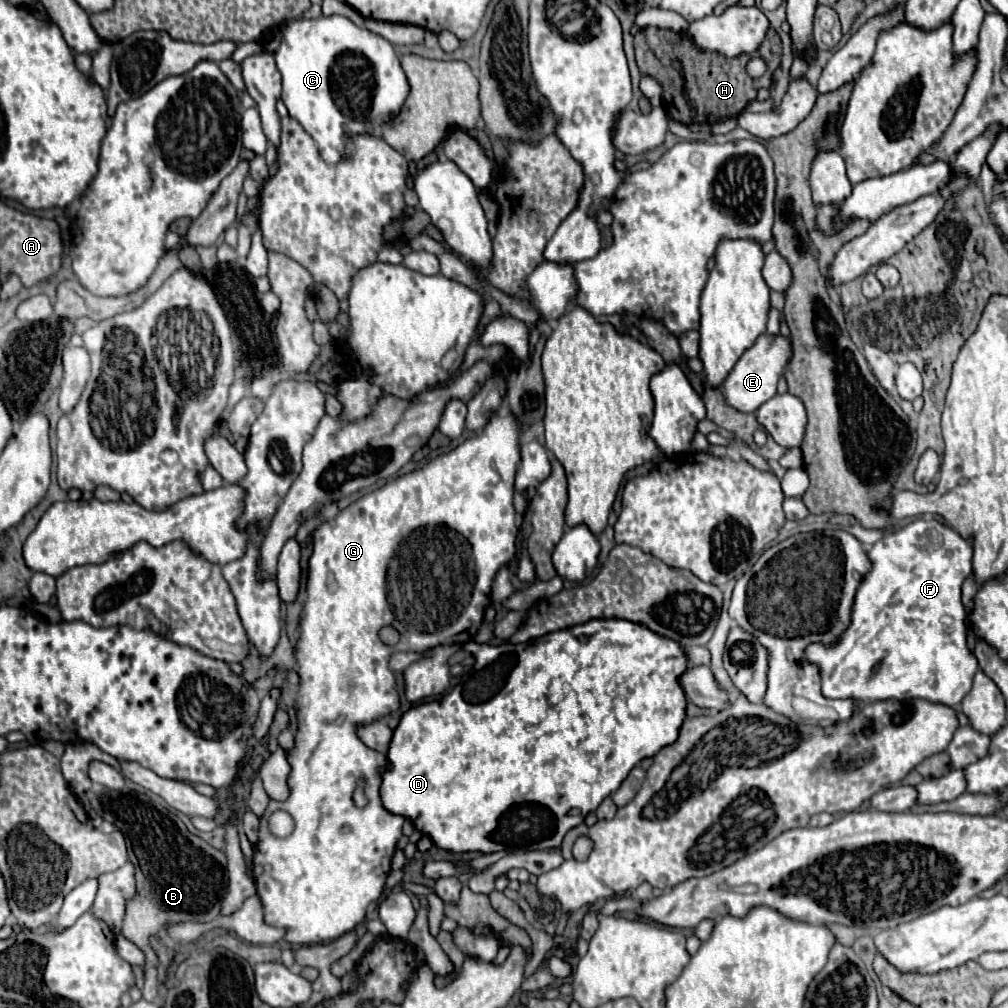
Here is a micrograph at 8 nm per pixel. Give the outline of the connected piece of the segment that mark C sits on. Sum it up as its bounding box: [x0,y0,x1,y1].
[274,15,410,163]

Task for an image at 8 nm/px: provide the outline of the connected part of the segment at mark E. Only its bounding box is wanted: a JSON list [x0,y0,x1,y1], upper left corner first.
[720,333,792,413]

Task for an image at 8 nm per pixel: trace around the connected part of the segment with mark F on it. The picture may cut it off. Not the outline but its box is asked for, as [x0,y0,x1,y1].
[804,517,978,707]

